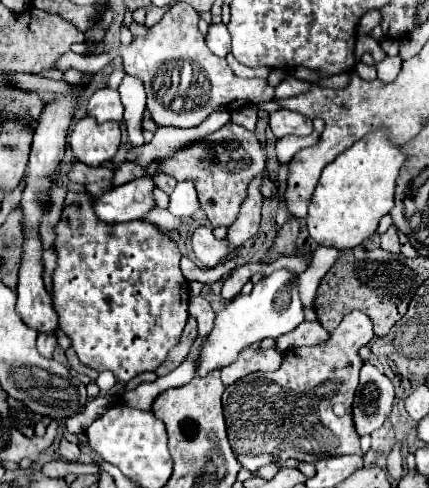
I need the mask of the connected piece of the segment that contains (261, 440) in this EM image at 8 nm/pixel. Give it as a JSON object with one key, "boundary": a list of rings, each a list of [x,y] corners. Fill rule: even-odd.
{"boundary":[[[353,310],[343,322],[331,332],[329,340],[315,346],[301,346],[283,352],[283,362],[275,372],[253,372],[239,382],[233,382],[223,392],[223,412],[227,422],[227,434],[235,458],[249,472],[259,470],[269,462],[283,462],[287,458],[297,458],[303,462],[319,462],[329,456],[339,454],[361,454],[359,436],[351,420],[351,404],[359,384],[359,370],[363,360],[359,348],[367,346],[373,338],[373,322],[367,314]]]}

